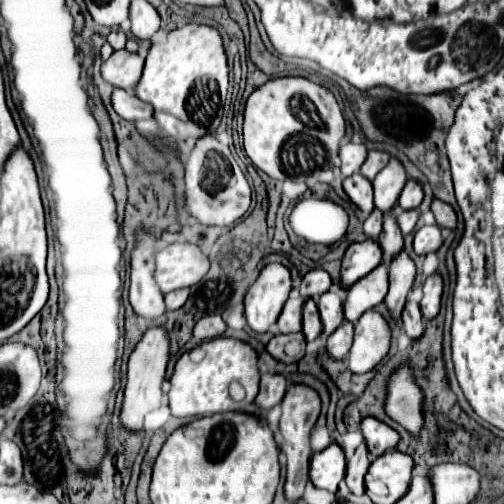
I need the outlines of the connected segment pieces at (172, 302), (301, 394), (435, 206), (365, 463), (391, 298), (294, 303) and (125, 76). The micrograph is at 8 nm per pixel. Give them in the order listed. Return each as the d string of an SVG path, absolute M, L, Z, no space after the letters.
M178 289L178 291L172 291L172 293L166 293L166 307L168 307L170 311L180 309L180 307L186 303L188 295L190 295L188 289Z
M290 385L286 397L282 399L282 417L280 417L280 433L282 433L282 447L280 453L286 457L286 483L284 483L284 497L288 503L296 503L304 487L308 483L308 467L310 467L310 431L320 415L320 397L314 389L306 385Z
M434 199L432 205L430 205L430 209L432 209L438 225L450 227L450 229L456 225L456 213L454 213L454 209L448 203L444 203L440 199Z
M360 445L356 449L356 453L352 455L352 459L348 461L348 467L346 467L346 485L348 489L354 493L354 495L364 495L364 475L370 467L370 457L368 457L368 451L366 451L366 445Z
M404 251L390 265L390 289L384 299L384 305L394 321L400 321L400 313L404 309L408 291L412 287L414 273L416 273L416 267Z
M294 287L278 317L278 323L276 323L278 333L296 333L302 329L302 303L304 303L304 297L300 297L298 289Z
M126 49L114 51L102 63L102 79L108 81L112 87L120 87L124 91L134 93L134 87L142 75L142 67L144 59L138 53L130 53Z

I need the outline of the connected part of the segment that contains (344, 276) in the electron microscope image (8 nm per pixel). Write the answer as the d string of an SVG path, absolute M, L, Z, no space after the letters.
M366 239L360 243L350 243L342 257L340 289L350 289L356 281L366 277L380 263L382 263L382 251L376 241Z

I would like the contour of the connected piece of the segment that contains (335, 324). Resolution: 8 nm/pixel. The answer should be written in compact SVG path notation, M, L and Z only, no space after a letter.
M328 291L318 299L318 311L322 311L322 337L330 337L344 321L342 299L336 291Z

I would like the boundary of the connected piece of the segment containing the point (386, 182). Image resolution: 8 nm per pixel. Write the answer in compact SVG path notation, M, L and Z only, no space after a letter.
M390 159L390 163L374 177L372 185L374 185L374 207L380 209L382 213L388 213L396 205L398 195L406 185L402 165L396 159Z

